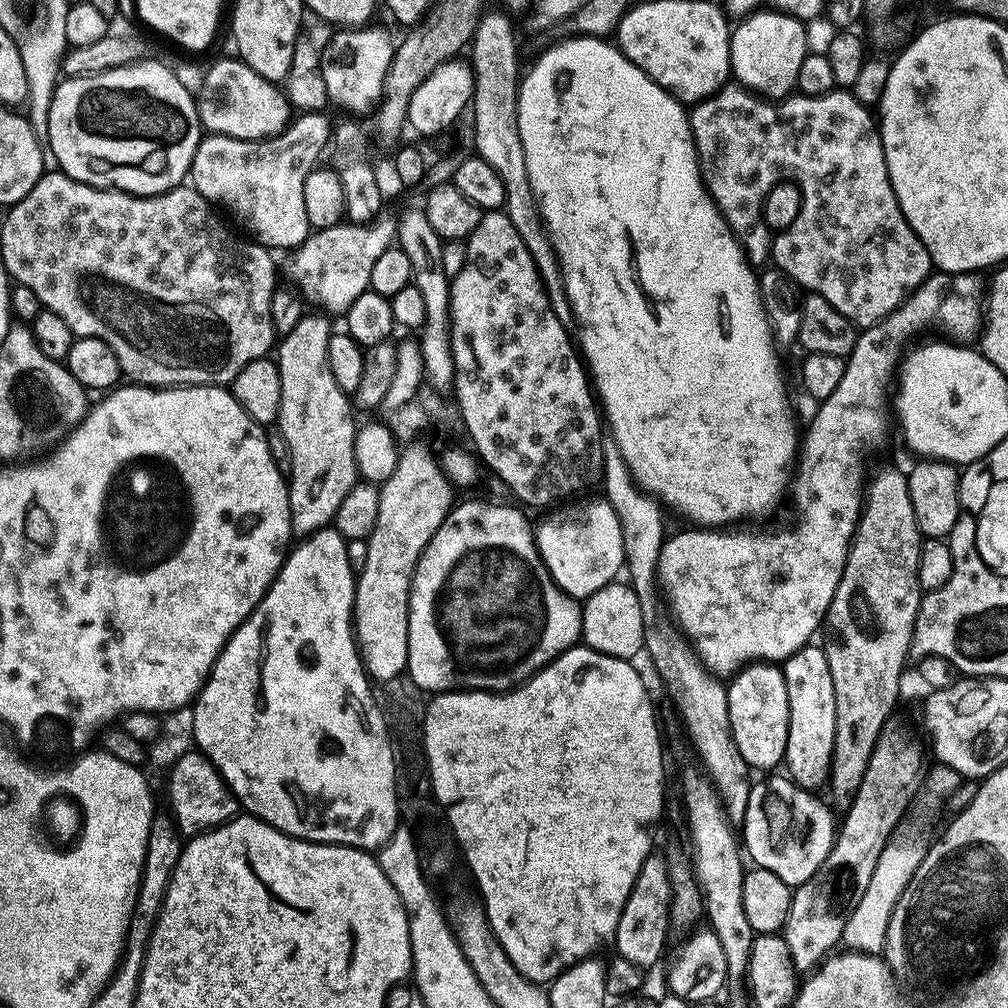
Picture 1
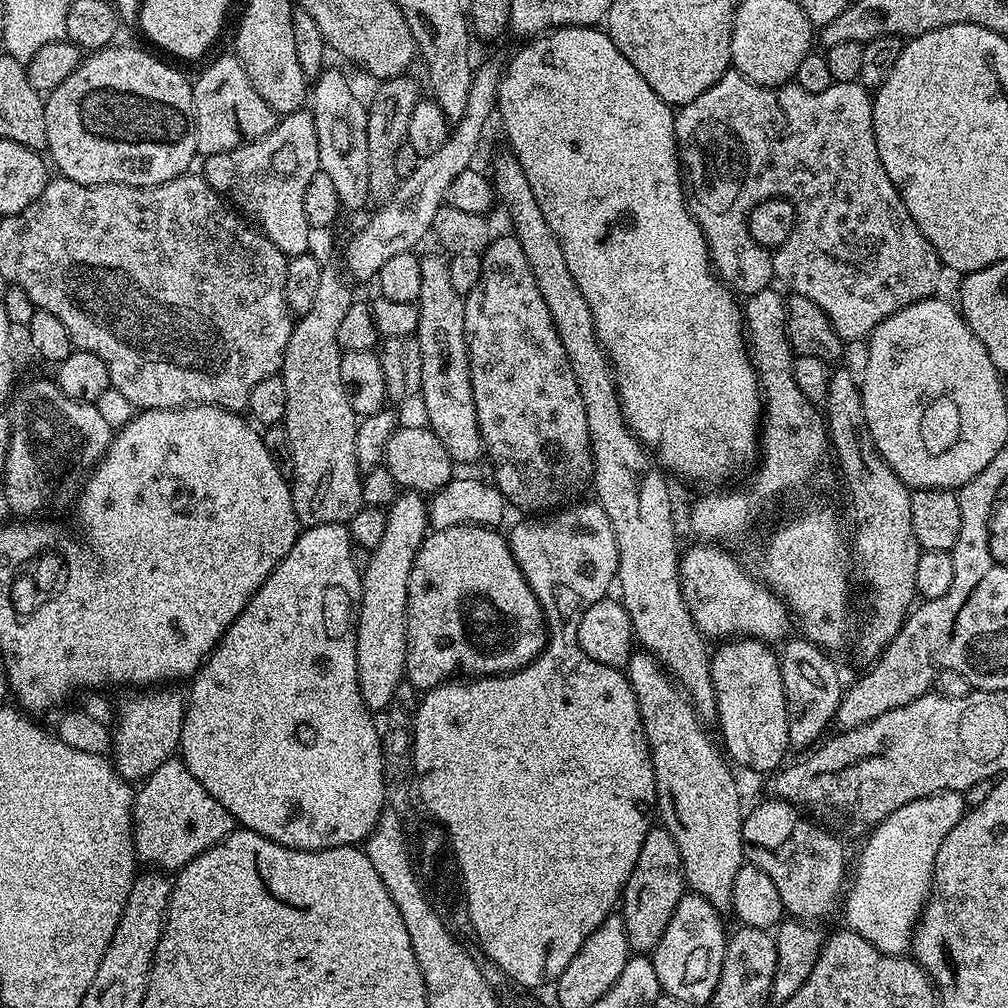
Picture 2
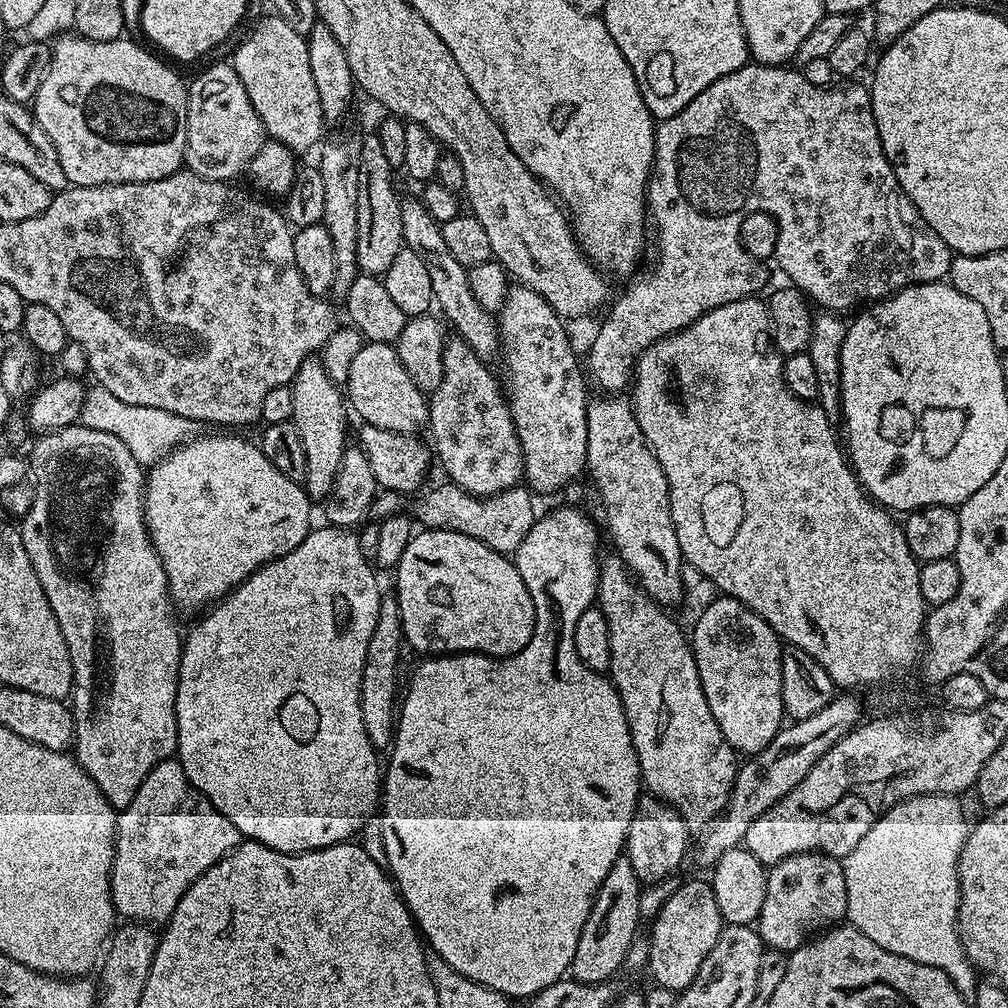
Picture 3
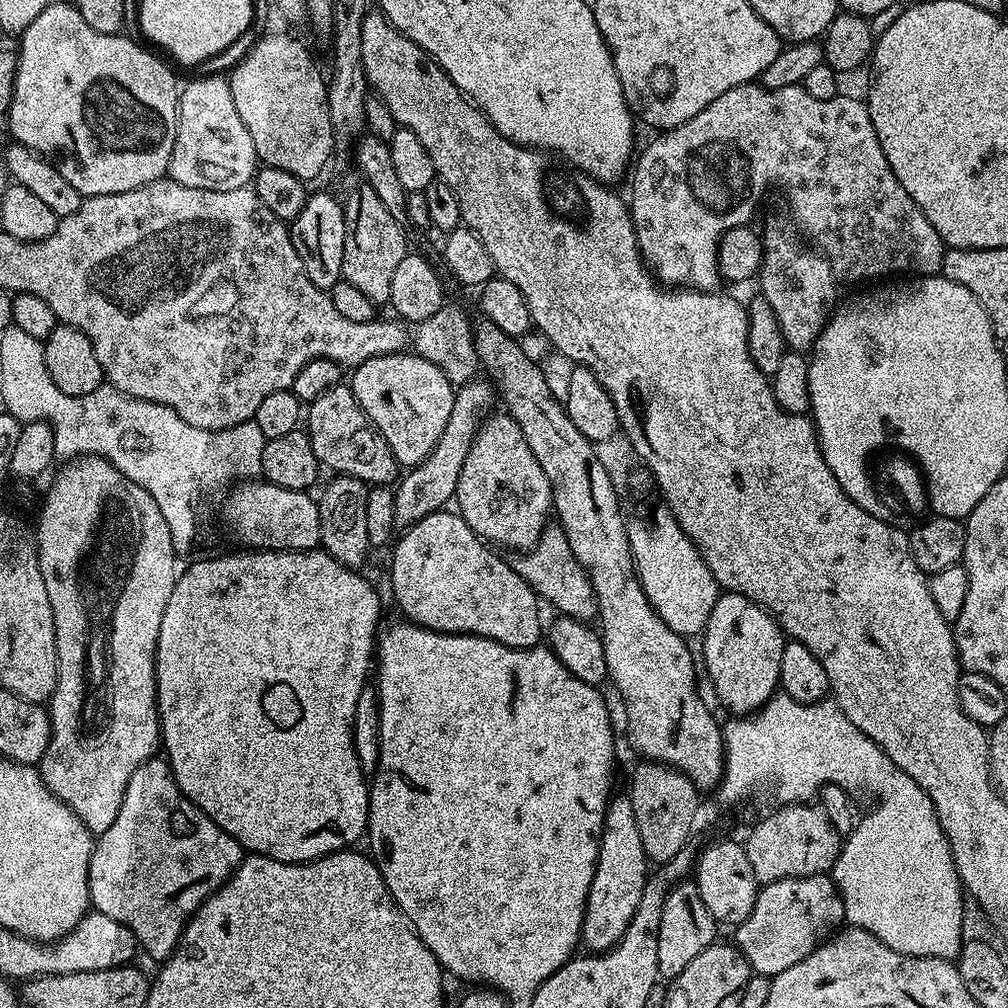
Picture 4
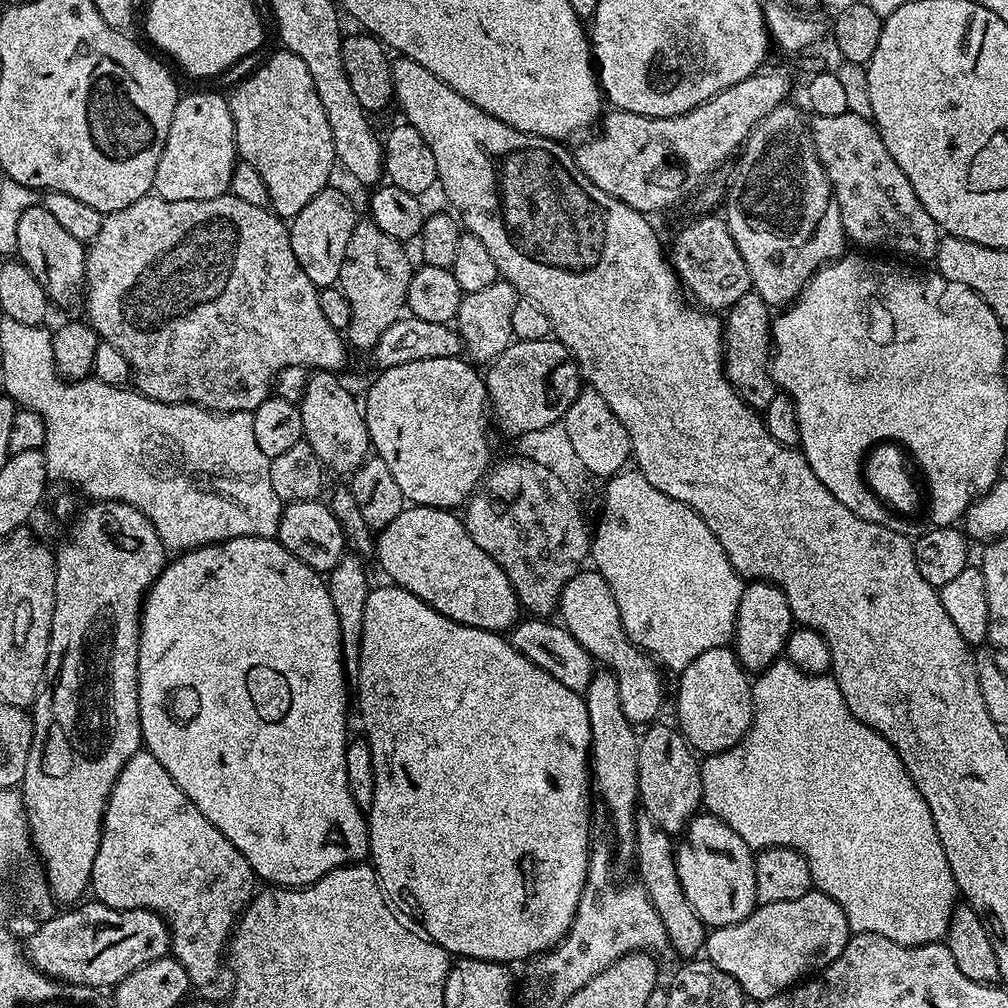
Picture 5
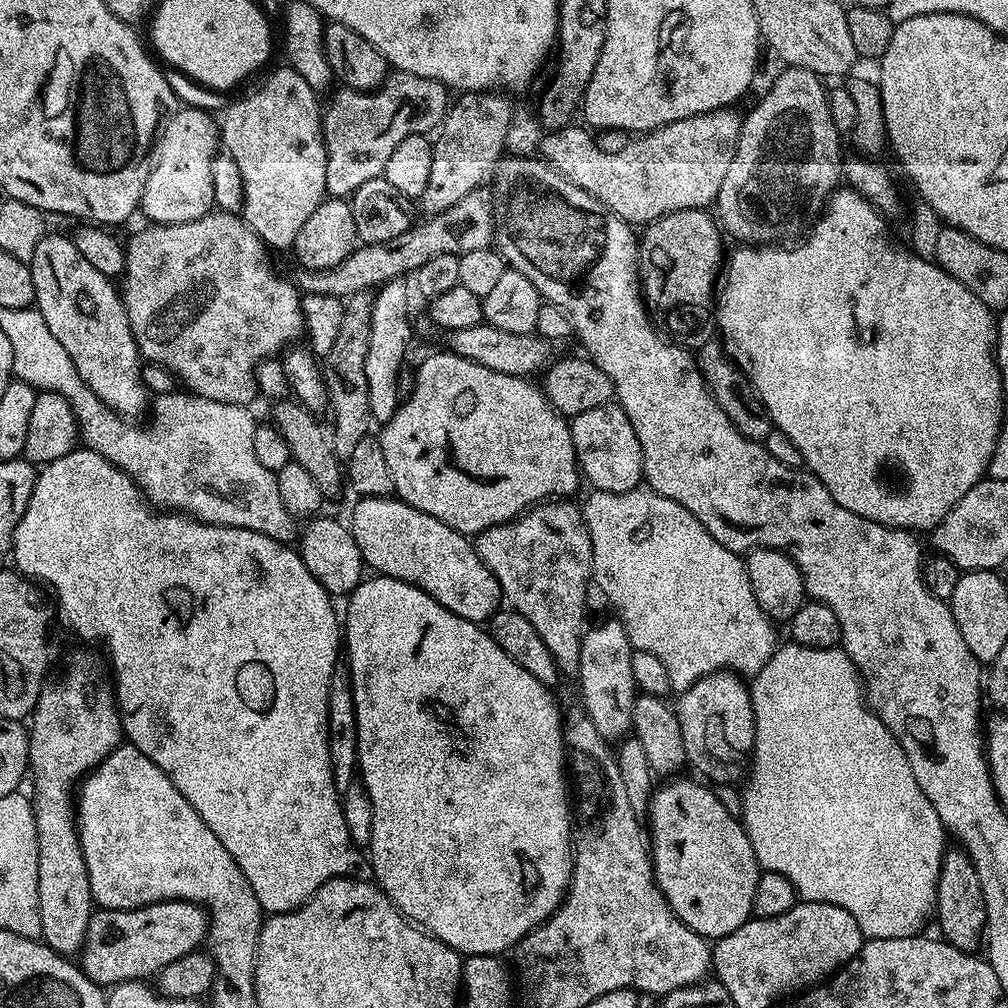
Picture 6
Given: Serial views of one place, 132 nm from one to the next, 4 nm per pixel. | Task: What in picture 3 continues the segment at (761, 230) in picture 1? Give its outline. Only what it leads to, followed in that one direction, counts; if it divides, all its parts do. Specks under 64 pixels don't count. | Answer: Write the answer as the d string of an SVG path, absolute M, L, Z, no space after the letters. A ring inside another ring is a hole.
M749 62L734 70L734 74L718 78L713 84L706 86L706 90L702 90L702 94L698 94L698 98L694 98L694 102L687 104L681 112L656 124L656 153L652 159L652 174L648 177L646 189L646 212L650 217L651 227L652 224L656 227L656 258L648 273L644 273L644 270L637 271L634 278L627 281L628 289L616 301L611 301L612 309L611 304L607 309L608 317L601 322L600 333L592 340L592 357L588 364L586 360L586 372L593 385L596 383L598 387L604 388L600 390L608 394L623 393L633 379L636 361L644 350L657 340L687 328L699 316L718 306L760 294L759 291L768 282L767 265L741 246L741 224L750 214L762 212L774 217L778 226L778 240L784 240L784 244L792 244L792 248L800 248L800 244L796 244L792 236L824 236L824 240L828 240L828 248L820 244L820 252L824 252L824 256L820 256L820 280L812 280L811 299L824 307L821 309L832 314L845 314L844 312L848 311L851 313L869 302L887 298L893 292L907 288L909 284L934 284L947 277L954 253L946 246L946 242L942 242L942 238L938 238L938 234L934 234L932 227L920 219L914 202L910 202L902 186L898 186L898 178L894 178L894 170L882 150L882 138L878 138L878 126L874 122L872 109L872 93L865 85L863 88L860 84L852 83L856 82L845 83L848 84L845 88L819 88L806 82L803 71L795 67Z

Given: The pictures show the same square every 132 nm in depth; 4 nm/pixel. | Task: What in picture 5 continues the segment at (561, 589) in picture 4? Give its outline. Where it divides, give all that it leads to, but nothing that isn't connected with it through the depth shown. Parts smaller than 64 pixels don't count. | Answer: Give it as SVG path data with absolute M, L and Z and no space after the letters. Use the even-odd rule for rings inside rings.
M581 570L574 578L570 578L560 595L558 620L566 630L570 630L570 634L574 634L574 638L578 638L578 642L582 642L582 647L591 654L593 660L607 666L615 676L618 702L622 702L622 714L626 714L628 721L634 726L655 721L656 707L664 700L661 669L653 657L628 639L622 626L622 614L618 614L618 602L614 602L614 594L610 586L606 586L606 578L602 578L595 570Z

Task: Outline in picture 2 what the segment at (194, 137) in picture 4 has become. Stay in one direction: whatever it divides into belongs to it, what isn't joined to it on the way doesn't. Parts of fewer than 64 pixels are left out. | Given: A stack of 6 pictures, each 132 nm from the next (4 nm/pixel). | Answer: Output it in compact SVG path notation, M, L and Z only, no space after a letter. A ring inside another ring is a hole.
M235 55L220 56L192 84L192 122L196 126L196 150L201 157L222 154L267 135L278 121L277 113L254 90L246 70Z

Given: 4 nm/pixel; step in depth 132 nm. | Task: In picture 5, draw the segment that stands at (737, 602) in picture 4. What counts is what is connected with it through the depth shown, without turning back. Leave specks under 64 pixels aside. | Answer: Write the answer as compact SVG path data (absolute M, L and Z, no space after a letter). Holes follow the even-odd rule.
M766 580L745 583L742 602L738 602L734 633L734 651L742 667L749 673L759 674L769 668L775 660L781 659L793 627L790 602L777 584L770 584Z

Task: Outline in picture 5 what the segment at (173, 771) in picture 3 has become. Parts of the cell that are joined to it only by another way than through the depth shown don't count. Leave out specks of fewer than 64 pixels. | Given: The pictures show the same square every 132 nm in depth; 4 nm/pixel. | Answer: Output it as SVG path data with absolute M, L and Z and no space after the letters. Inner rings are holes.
M147 750L135 752L126 762L126 766L122 766L122 770L114 782L112 793L108 799L108 805L104 811L102 842L98 846L98 858L94 858L94 866L92 867L91 895L96 895L93 897L99 903L110 906L111 908L145 908L159 914L168 924L170 954L178 962L182 962L182 966L186 970L190 982L198 989L199 987L204 988L207 984L215 982L216 975L220 972L220 964L222 968L222 961L225 959L228 942L233 935L236 922L240 919L240 913L243 912L248 901L252 899L257 884L258 877L252 871L250 862L246 862L246 858L242 858L242 854L234 846L234 842L230 842L230 838L226 838L226 834L219 832L205 818L202 810L198 810L198 806L194 806L194 802L190 802L190 798L186 798L186 794L182 794L182 790L178 790L174 778L170 778L170 774L166 774L166 770L162 767L162 762L158 762L158 758L154 758L154 754L150 754Z

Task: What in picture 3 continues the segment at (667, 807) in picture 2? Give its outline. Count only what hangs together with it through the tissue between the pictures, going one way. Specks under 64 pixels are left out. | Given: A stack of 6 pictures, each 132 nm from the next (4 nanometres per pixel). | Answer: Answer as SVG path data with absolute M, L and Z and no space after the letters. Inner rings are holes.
M610 554L600 560L600 581L596 584L596 595L598 606L606 618L606 626L610 630L610 666L608 672L616 692L620 695L620 701L626 714L626 722L630 726L630 734L634 742L634 750L638 754L640 763L640 778L643 787L658 800L663 800L665 804L672 807L676 813L688 823L689 829L704 830L715 821L716 817L723 813L724 807L728 804L728 799L732 793L732 787L736 781L736 769L738 767L738 753L735 748L726 742L718 722L714 722L714 714L710 714L710 706L706 706L706 694L702 690L702 682L698 678L698 666L692 653L692 646L689 637L667 616L665 609L657 604L639 584L636 583L629 567L616 554Z

